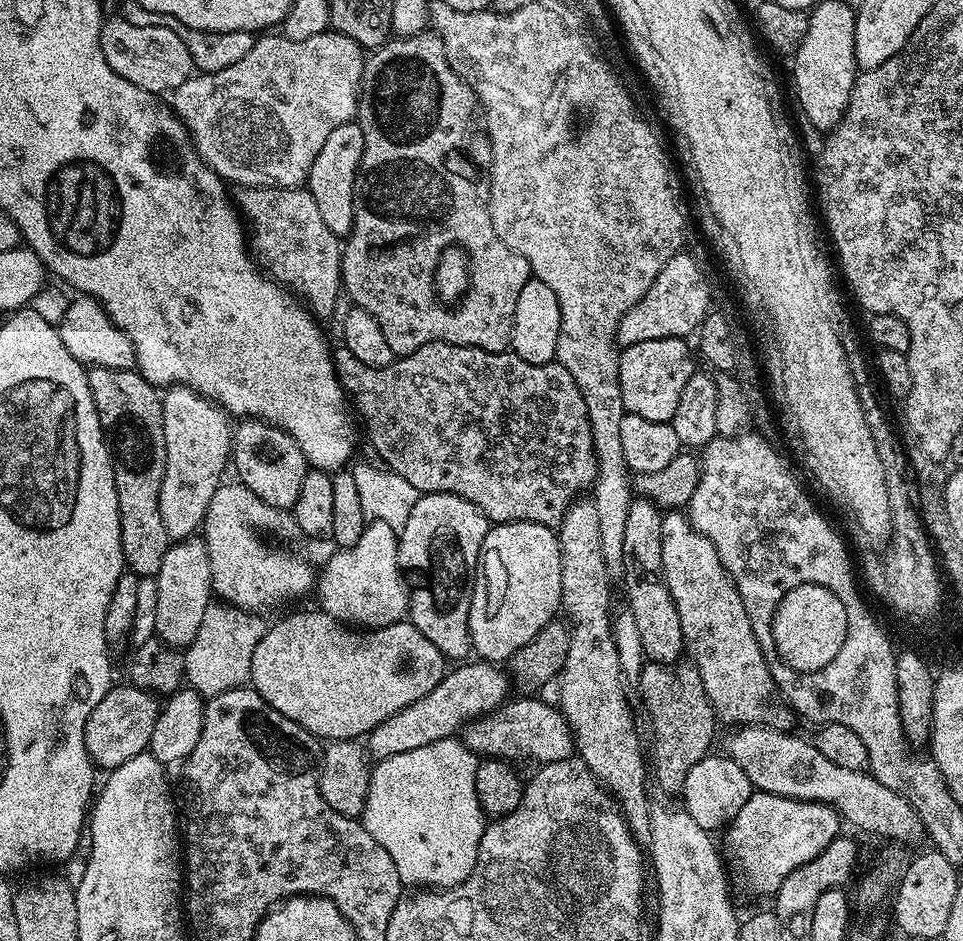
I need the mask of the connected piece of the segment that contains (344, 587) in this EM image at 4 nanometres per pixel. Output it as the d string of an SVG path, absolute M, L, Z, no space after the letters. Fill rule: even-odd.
M377 520L365 523L364 529L362 530L362 538L358 538L358 542L354 542L352 548L342 548L333 551L333 556L329 558L324 564L324 569L319 570L318 579L314 584L314 596L320 599L320 604L318 604L319 611L325 612L327 616L332 616L334 619L343 622L345 625L359 626L364 630L371 630L374 628L385 628L391 624L401 623L408 616L408 594L409 588L406 585L405 573L401 572L398 566L398 532L397 529L386 526L384 522L378 522Z

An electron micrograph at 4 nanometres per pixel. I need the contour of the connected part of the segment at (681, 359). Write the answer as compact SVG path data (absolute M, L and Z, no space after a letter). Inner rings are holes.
M679 336L654 338L650 342L634 342L634 346L621 351L618 382L625 413L638 414L638 418L650 418L650 422L667 424L672 421L683 387L698 372L697 357L694 352L692 357L688 343L687 339Z

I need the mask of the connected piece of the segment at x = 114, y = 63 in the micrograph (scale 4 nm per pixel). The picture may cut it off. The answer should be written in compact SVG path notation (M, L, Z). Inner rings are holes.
M119 14L113 16L113 20L105 19L101 23L100 45L114 74L126 78L126 82L134 82L134 86L142 90L157 94L171 94L175 88L182 86L182 82L193 76L190 50L186 50L186 42L182 42L178 34L162 26L134 26Z

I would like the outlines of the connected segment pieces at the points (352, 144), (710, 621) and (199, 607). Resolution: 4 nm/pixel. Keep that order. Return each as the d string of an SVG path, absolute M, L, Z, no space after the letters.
M359 123L343 124L326 138L322 150L318 150L318 158L314 158L314 166L310 166L306 185L308 193L318 205L326 226L330 226L332 233L341 238L347 237L354 222L354 182L362 162L363 149L364 139Z
M668 510L662 515L662 570L664 584L670 590L670 598L674 598L674 606L678 610L678 622L682 622L687 655L702 678L702 686L706 686L706 694L716 711L717 721L727 726L759 724L781 730L791 729L793 713L783 703L780 705L772 701L772 692L774 696L777 686L768 669L770 660L764 657L767 656L765 649L761 648L754 634L754 626L746 614L746 606L738 594L736 583L722 566L718 550L714 550L710 538L697 532L692 521L680 510Z
M203 539L175 541L166 550L166 558L162 558L162 570L158 570L154 579L158 586L156 636L170 647L183 650L190 642L194 642L194 634L198 634L198 626L202 626L202 618L214 600L210 558L206 554Z

